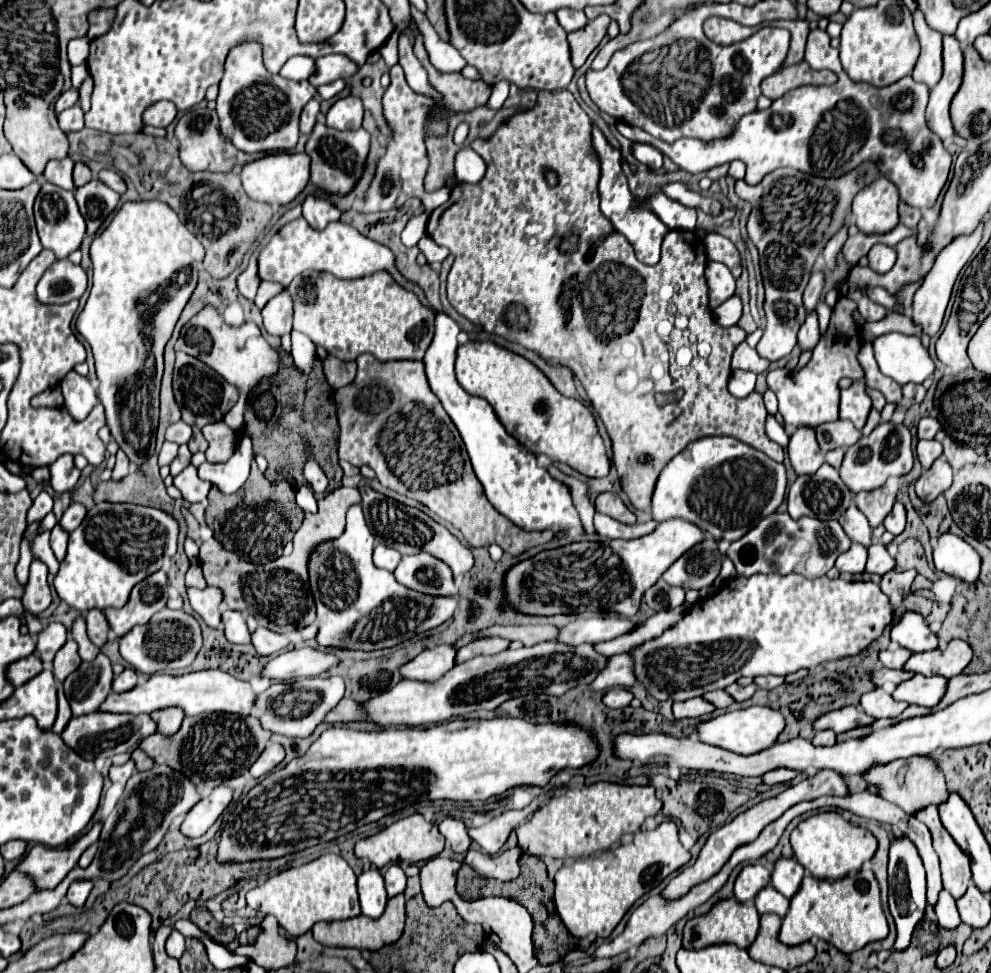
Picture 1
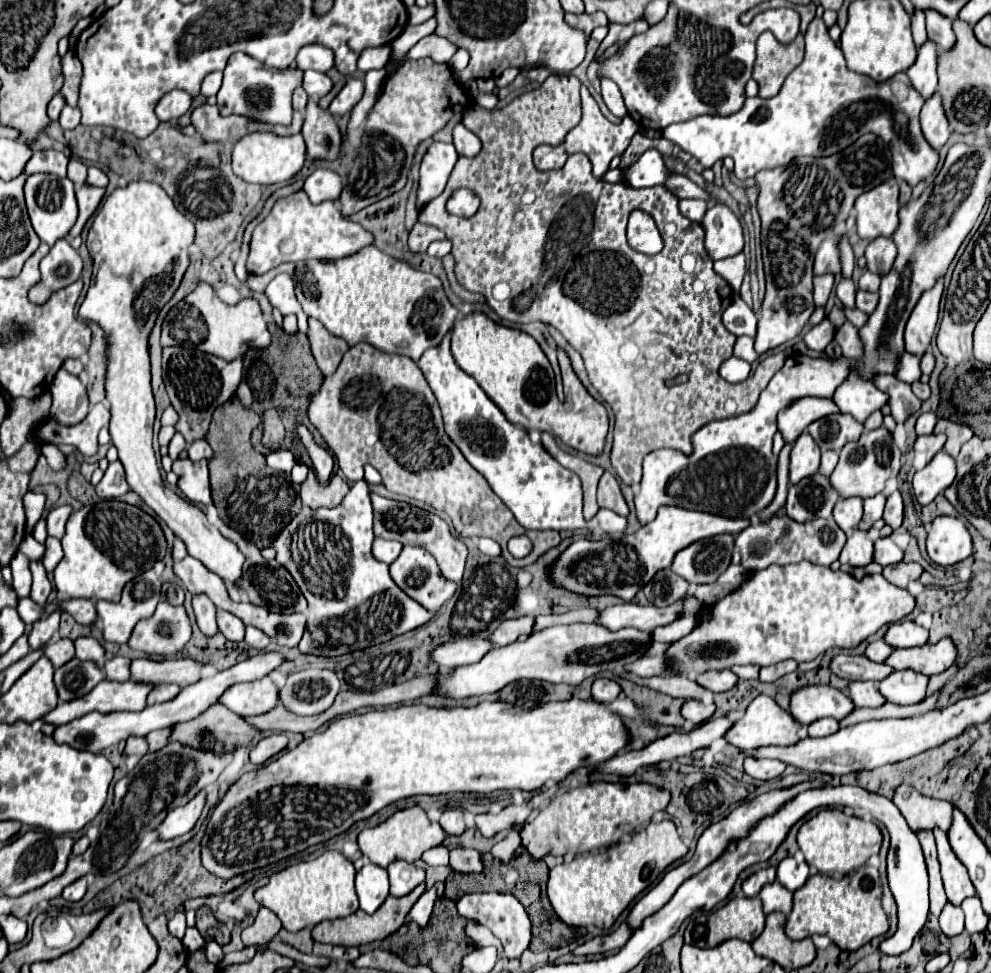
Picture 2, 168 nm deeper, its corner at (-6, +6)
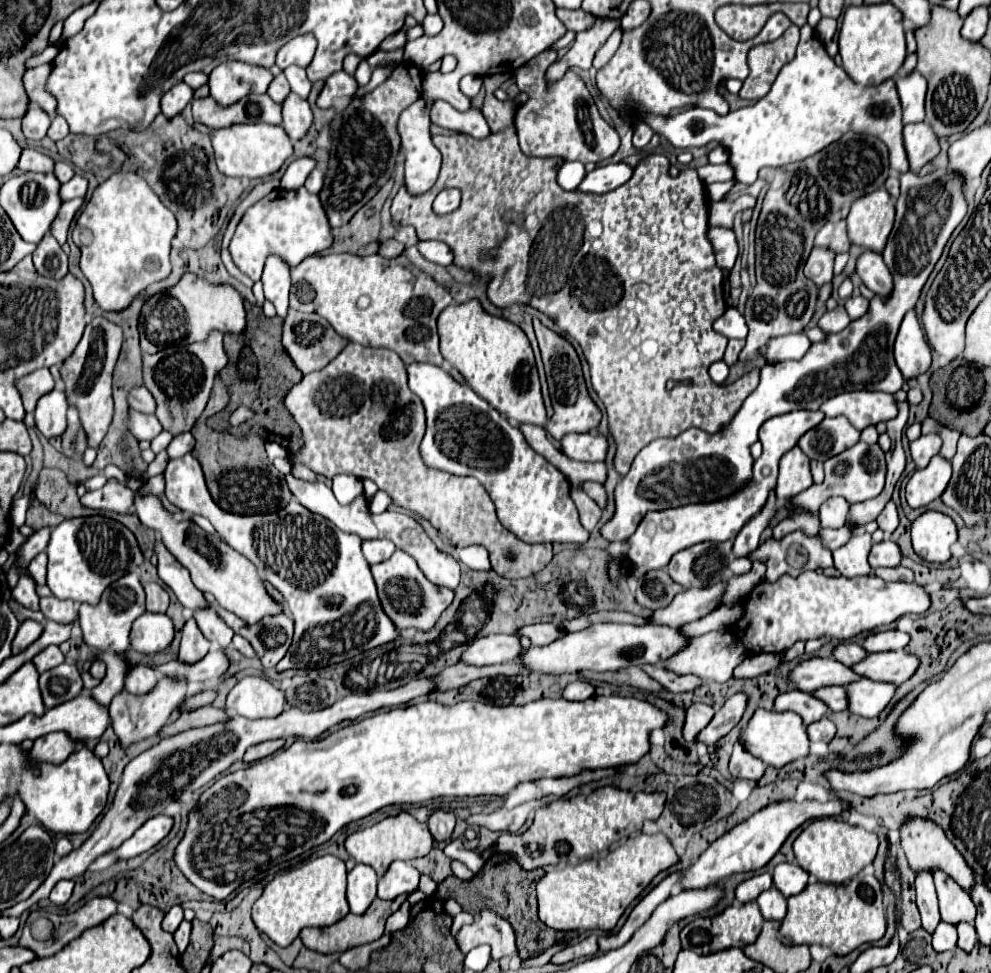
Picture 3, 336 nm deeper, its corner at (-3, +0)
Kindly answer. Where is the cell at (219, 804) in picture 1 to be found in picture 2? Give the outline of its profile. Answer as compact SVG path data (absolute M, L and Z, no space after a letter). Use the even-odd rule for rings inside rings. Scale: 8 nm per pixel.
M198 793L192 801L188 801L184 807L178 807L166 817L166 821L158 827L158 833L162 839L174 839L194 829L198 823L202 811L206 807L206 793Z

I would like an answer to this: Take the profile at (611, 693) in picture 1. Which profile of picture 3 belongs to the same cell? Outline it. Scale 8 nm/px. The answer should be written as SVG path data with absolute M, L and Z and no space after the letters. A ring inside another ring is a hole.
M575 681L575 683L569 683L563 689L561 695L567 701L585 701L585 699L595 695L595 687L591 683L587 683L587 681Z

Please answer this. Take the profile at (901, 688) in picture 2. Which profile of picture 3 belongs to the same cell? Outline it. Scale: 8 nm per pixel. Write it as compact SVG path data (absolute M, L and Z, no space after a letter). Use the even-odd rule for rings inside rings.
M859 679L855 683L845 685L845 691L847 691L849 713L861 717L877 717L891 701L895 685L873 683L871 679Z

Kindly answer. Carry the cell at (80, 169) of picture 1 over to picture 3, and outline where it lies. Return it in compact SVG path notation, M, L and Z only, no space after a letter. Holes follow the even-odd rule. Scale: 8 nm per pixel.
M57 161L53 173L55 173L55 177L59 179L59 183L67 183L67 181L75 175L75 171L73 171L65 161Z

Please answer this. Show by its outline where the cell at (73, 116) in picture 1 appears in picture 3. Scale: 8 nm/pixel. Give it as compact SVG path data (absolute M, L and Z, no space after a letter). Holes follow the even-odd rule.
M57 115L57 117L53 119L53 123L51 123L49 131L47 131L47 137L49 137L51 141L59 141L59 139L63 139L67 133L69 133L67 121L65 121L63 117L59 117L59 115Z

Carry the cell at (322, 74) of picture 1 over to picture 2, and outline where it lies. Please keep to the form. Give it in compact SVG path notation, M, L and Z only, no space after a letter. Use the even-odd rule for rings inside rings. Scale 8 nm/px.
M306 45L306 49L300 49L298 57L296 57L298 69L306 71L320 71L320 73L328 73L334 67L334 53L322 45Z

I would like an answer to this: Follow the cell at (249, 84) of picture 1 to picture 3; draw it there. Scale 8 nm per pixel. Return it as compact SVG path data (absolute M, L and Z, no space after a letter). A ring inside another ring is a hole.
M225 61L209 73L211 95L217 103L227 105L249 93L265 93L273 75L265 67L247 65L241 61Z

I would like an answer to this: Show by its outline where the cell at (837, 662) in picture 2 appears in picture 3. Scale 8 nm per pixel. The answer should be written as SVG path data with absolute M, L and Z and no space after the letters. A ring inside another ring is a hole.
M831 657L805 659L789 673L789 683L807 693L823 685L847 685L855 679L861 679L861 677L855 675L849 667L835 663L835 659Z

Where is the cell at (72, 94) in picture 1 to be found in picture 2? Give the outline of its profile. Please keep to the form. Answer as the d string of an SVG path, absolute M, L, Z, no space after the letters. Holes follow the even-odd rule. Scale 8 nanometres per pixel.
M58 93L52 101L50 101L50 105L48 105L48 113L50 113L50 119L58 119L60 117L60 111L62 111L62 107L66 105L66 99Z

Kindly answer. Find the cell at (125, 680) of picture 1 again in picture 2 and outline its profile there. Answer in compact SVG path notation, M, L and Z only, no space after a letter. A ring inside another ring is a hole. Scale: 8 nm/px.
M114 657L104 665L104 671L110 681L126 681L130 677L130 659Z

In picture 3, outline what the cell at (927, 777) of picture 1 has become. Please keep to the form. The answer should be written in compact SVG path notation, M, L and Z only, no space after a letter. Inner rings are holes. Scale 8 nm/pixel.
M911 819L907 821L903 827L901 827L901 845L903 845L903 851L907 855L907 861L909 861L909 867L913 873L919 873L919 871L943 871L945 875L949 875L959 887L963 887L965 891L971 891L975 887L975 879L973 879L973 873L971 869L967 867L967 863L963 861L961 853L955 849L955 845L945 837L943 829L937 827L933 821L929 819Z

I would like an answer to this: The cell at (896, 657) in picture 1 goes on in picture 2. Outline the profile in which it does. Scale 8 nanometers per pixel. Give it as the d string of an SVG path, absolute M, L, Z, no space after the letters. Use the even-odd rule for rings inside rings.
M874 641L874 643L870 643L868 645L868 649L866 649L866 657L868 659L872 659L872 661L878 661L878 663L884 663L888 657L890 657L890 653L892 653L894 649L886 643L886 641Z

